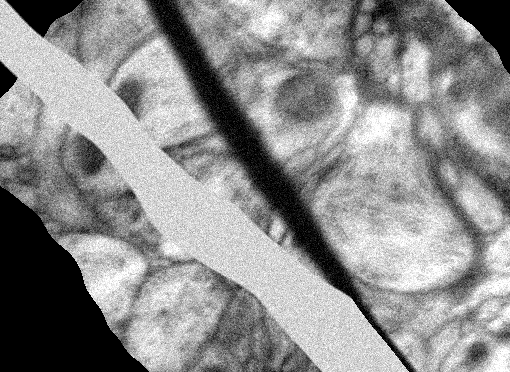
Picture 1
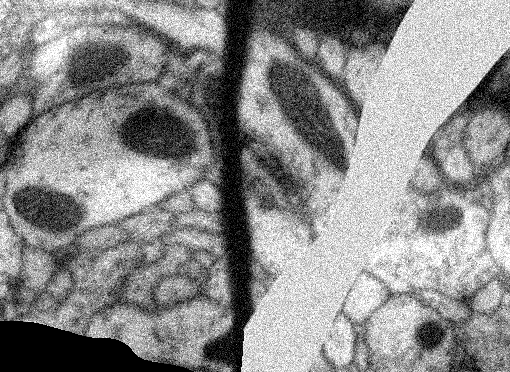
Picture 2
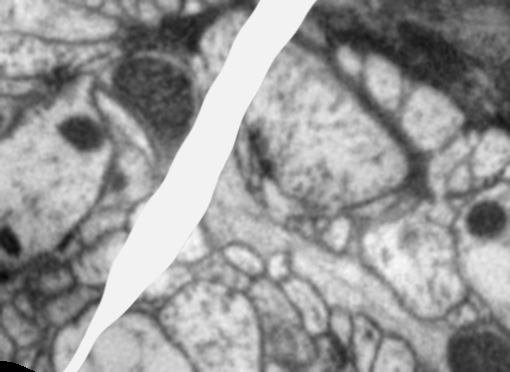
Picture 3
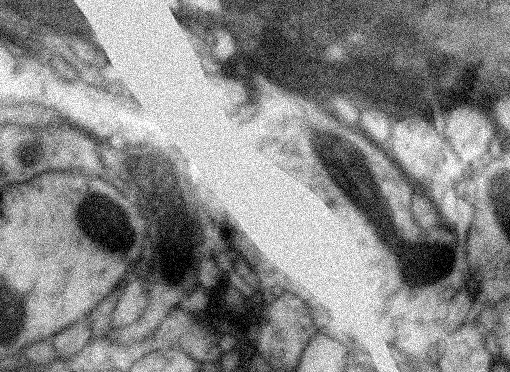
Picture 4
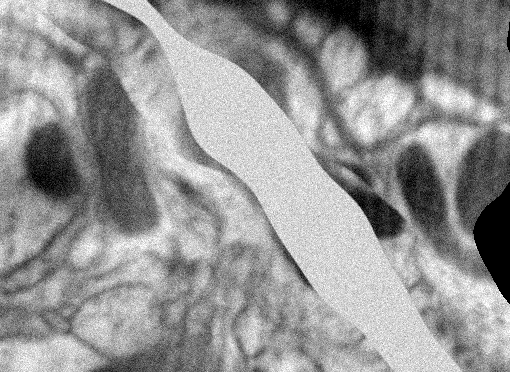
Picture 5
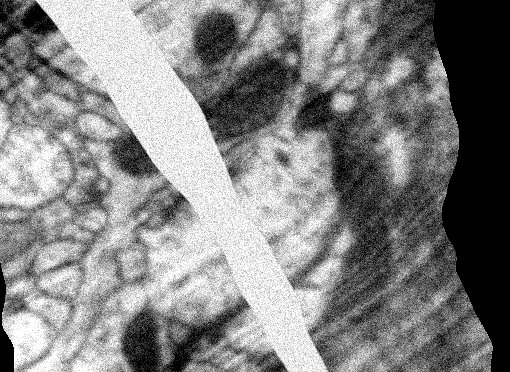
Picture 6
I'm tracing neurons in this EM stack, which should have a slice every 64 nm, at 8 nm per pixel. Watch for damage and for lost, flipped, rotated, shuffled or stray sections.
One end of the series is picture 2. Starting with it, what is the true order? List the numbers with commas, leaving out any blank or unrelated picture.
2, 4, 5, 6, 3, 1

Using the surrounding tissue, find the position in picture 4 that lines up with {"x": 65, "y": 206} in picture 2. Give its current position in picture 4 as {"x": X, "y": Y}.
{"x": 16, "y": 307}

